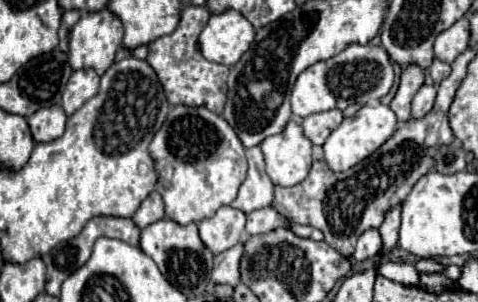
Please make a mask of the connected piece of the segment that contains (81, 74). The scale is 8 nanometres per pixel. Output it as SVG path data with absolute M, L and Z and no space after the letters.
M80 69L74 71L64 93L62 93L62 109L68 117L72 117L88 99L98 95L100 77L94 73L94 69Z

